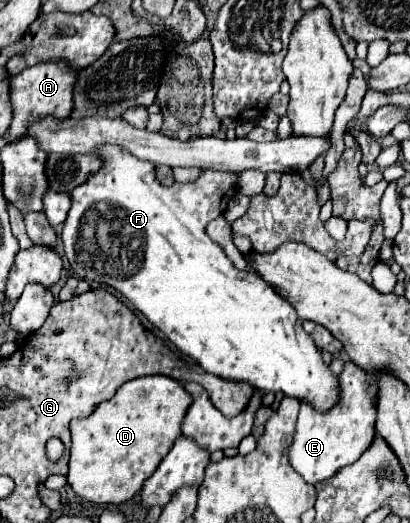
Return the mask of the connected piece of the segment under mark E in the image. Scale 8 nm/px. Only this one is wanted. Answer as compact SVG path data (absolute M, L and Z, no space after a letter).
M346 362L338 378L342 388L342 398L330 412L320 414L308 404L300 406L294 440L288 450L288 460L290 460L290 466L308 484L318 484L322 480L328 480L340 468L356 462L374 438L376 386L372 384L372 380L368 380L368 374L362 368L354 366L354 362Z

